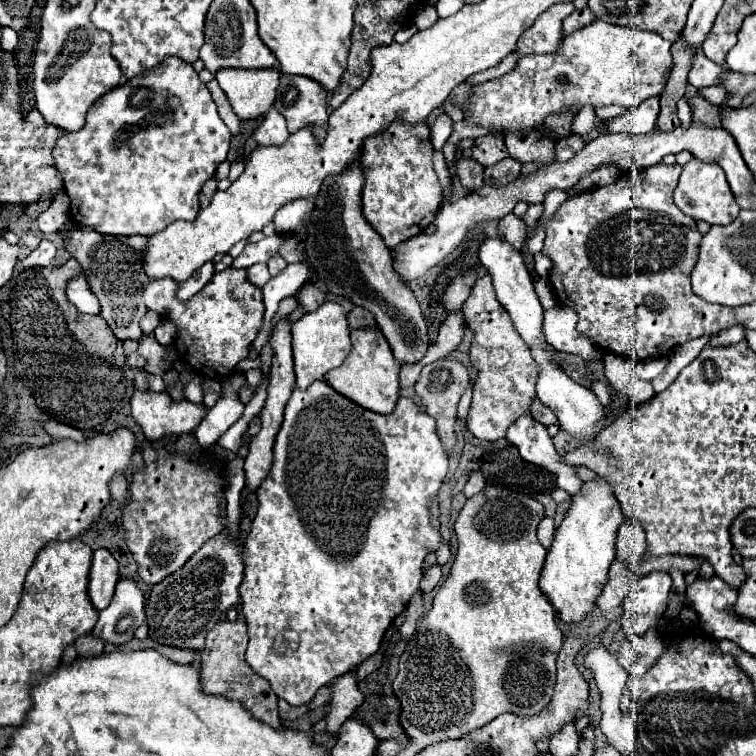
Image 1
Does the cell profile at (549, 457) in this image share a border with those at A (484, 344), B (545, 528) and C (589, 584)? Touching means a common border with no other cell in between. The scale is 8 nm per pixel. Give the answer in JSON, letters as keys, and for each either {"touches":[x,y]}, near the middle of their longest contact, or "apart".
{"A":{"touches":[514,421]},"B":"apart","C":{"touches":[580,490]}}

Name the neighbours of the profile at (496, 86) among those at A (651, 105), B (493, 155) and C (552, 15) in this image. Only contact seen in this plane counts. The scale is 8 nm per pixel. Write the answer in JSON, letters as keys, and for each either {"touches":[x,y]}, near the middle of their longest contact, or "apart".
{"A":{"touches":[643,101]},"B":{"touches":[497,132]},"C":{"touches":[544,54]}}

